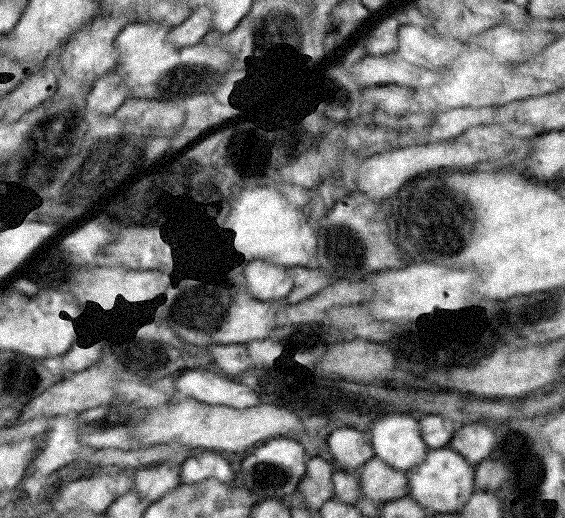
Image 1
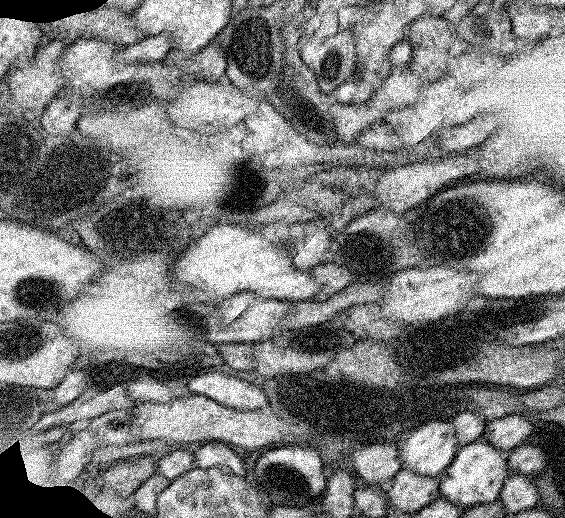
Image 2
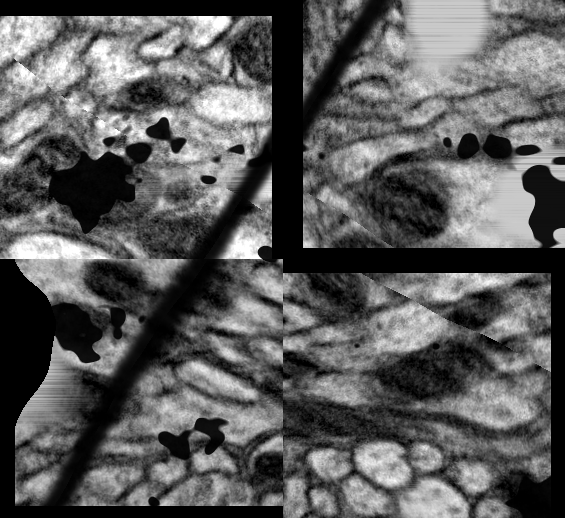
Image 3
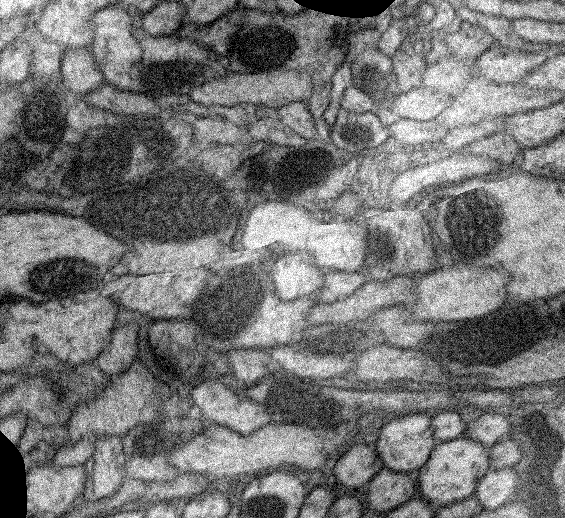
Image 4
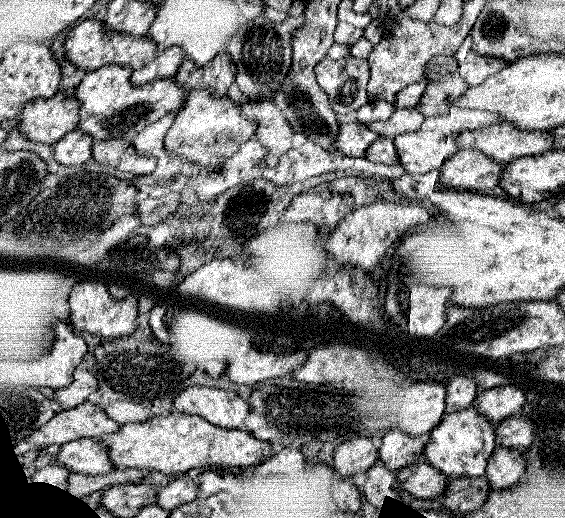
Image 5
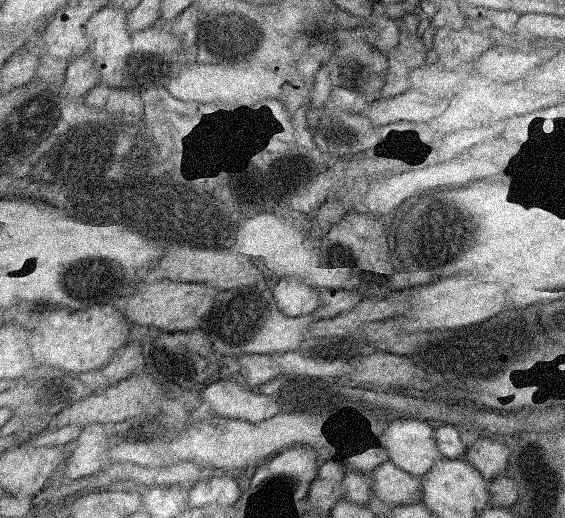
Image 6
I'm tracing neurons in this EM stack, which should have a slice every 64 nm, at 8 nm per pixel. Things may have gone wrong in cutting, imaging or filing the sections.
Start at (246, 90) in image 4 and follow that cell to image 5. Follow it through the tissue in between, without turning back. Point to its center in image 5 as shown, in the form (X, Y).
(206, 129)

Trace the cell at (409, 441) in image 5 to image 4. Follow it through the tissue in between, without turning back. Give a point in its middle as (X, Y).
(387, 493)

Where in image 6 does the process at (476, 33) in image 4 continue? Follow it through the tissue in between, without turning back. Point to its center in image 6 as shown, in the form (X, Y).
(453, 47)

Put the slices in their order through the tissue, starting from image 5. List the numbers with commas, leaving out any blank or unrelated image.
5, 2, 3, 1, 6, 4

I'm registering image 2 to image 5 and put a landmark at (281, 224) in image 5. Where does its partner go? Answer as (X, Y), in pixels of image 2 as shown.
(274, 204)

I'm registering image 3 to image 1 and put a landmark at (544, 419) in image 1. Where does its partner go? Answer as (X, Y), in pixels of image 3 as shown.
(541, 458)

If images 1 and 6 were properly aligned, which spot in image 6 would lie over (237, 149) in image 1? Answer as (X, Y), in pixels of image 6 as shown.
(233, 179)

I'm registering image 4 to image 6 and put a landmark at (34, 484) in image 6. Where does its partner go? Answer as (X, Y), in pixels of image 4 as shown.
(57, 508)

